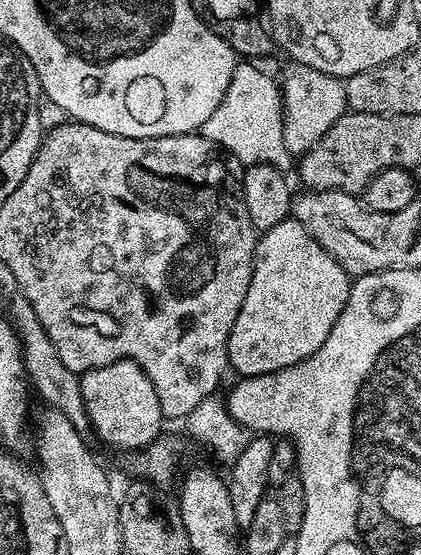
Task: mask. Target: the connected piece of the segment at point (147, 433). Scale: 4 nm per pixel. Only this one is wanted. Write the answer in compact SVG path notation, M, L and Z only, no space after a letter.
M121 359L112 365L88 369L81 372L78 384L93 434L98 434L108 446L137 453L159 438L158 430L164 424L160 397L156 397L156 389L140 365L131 359Z

